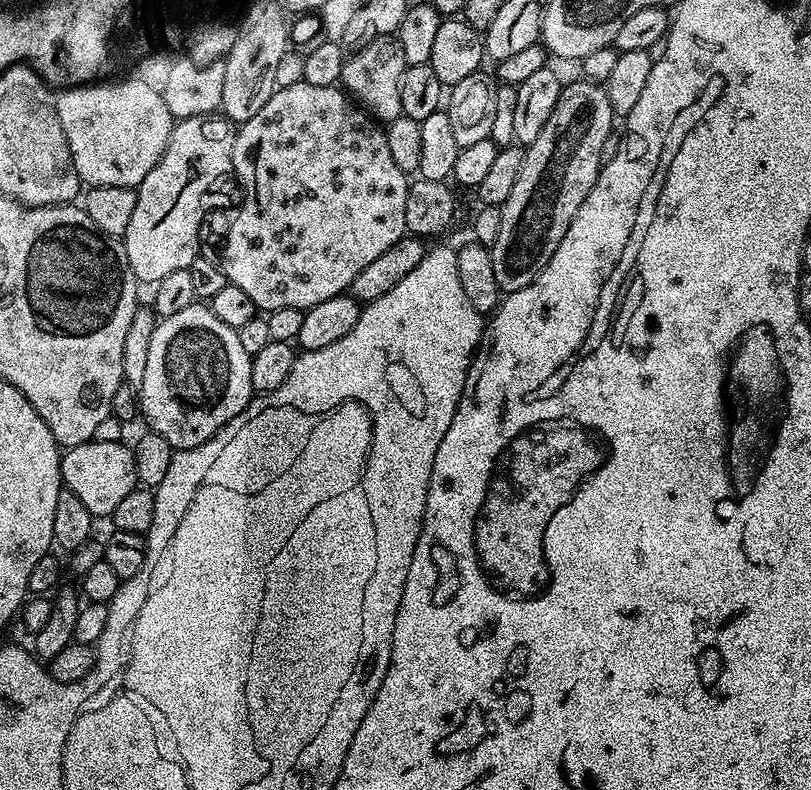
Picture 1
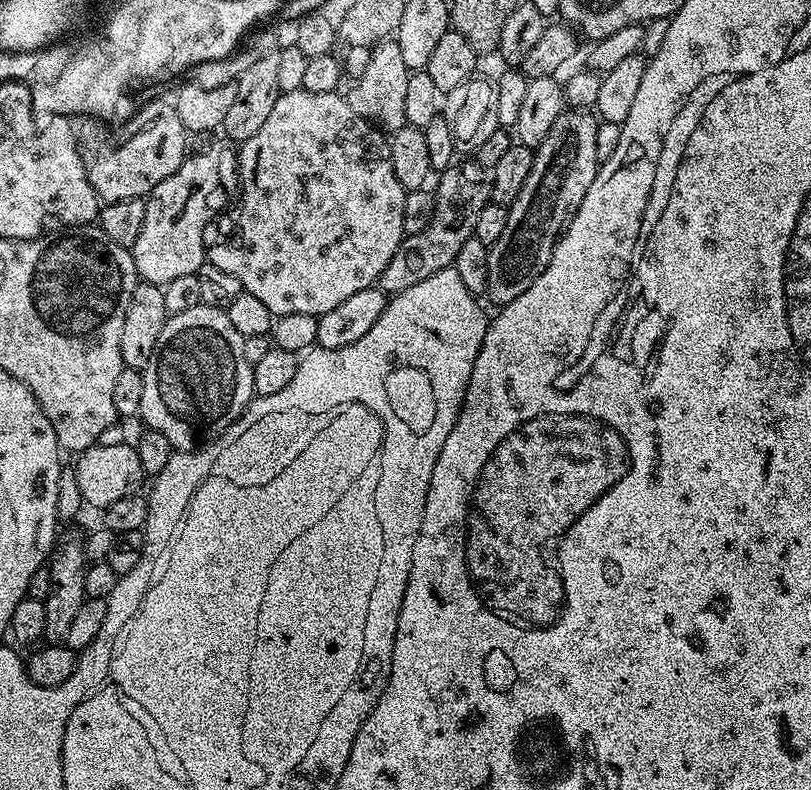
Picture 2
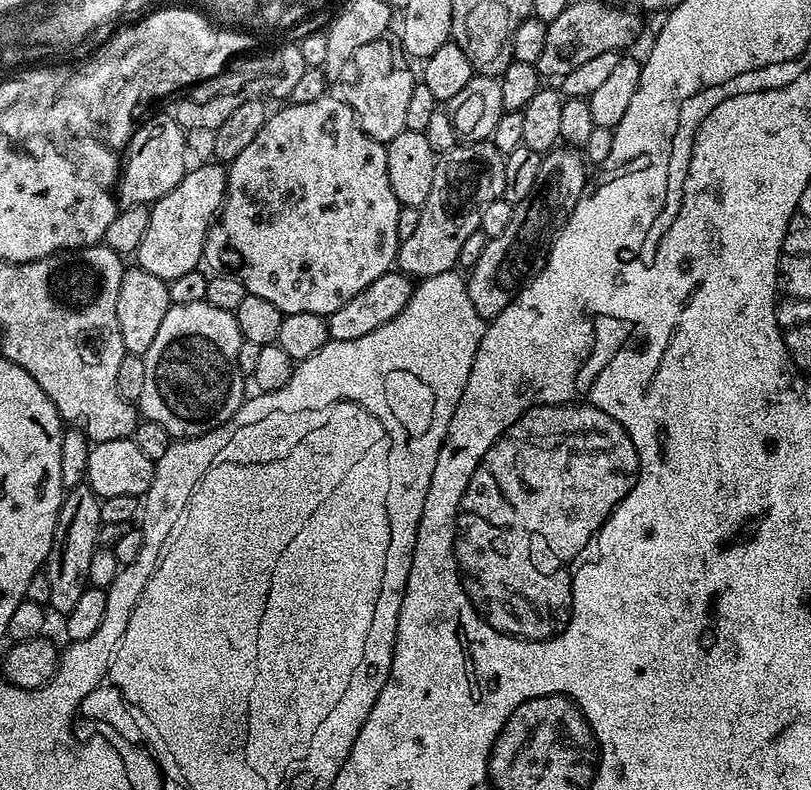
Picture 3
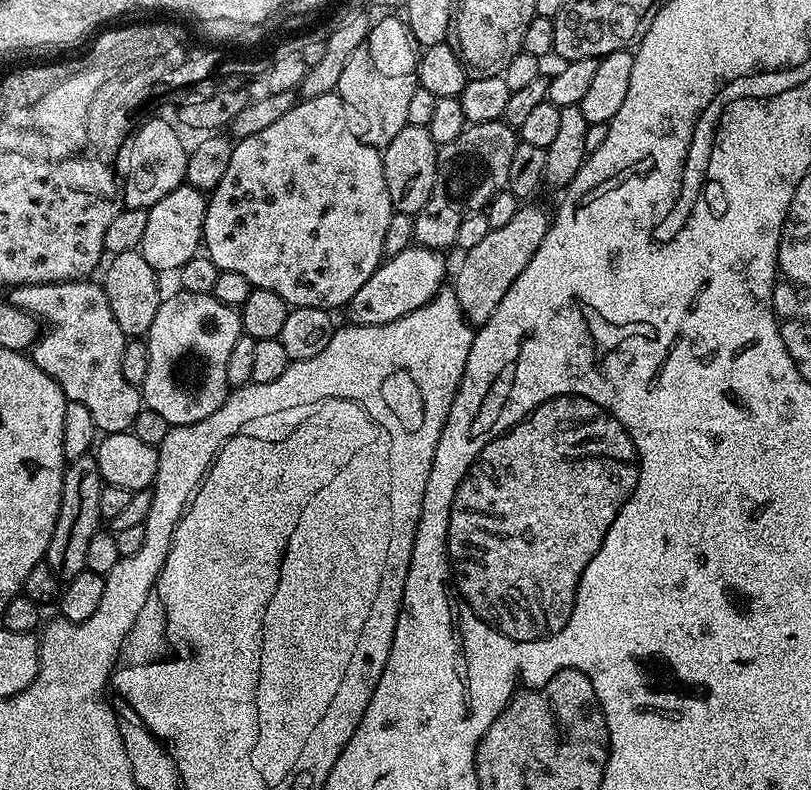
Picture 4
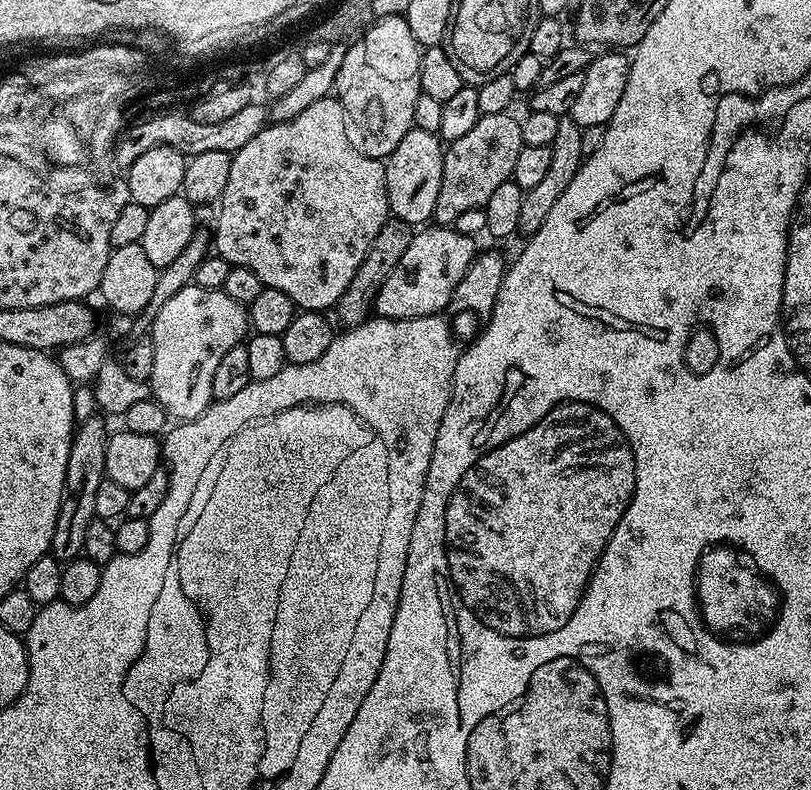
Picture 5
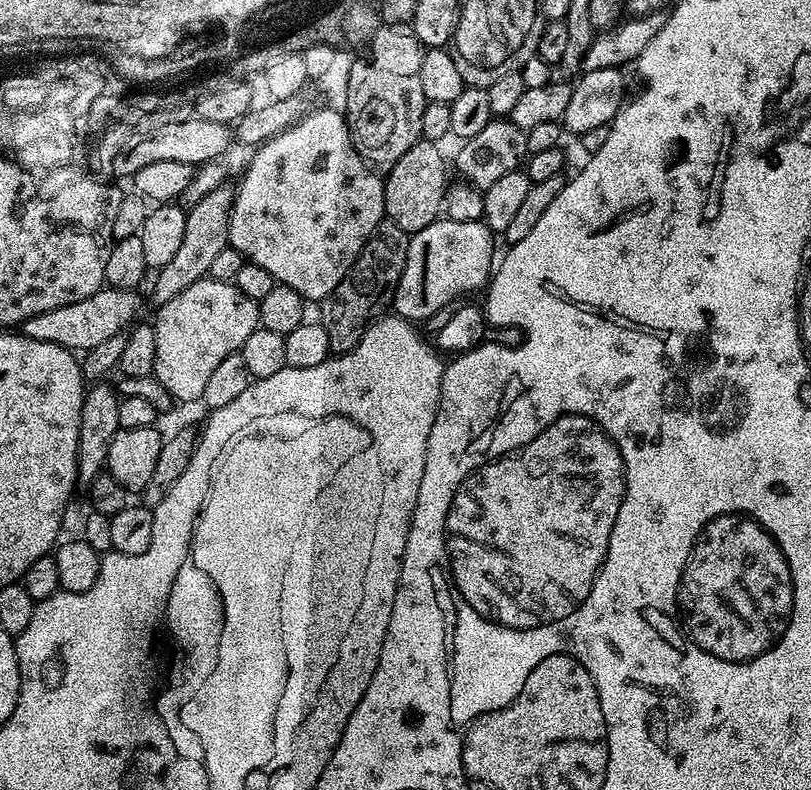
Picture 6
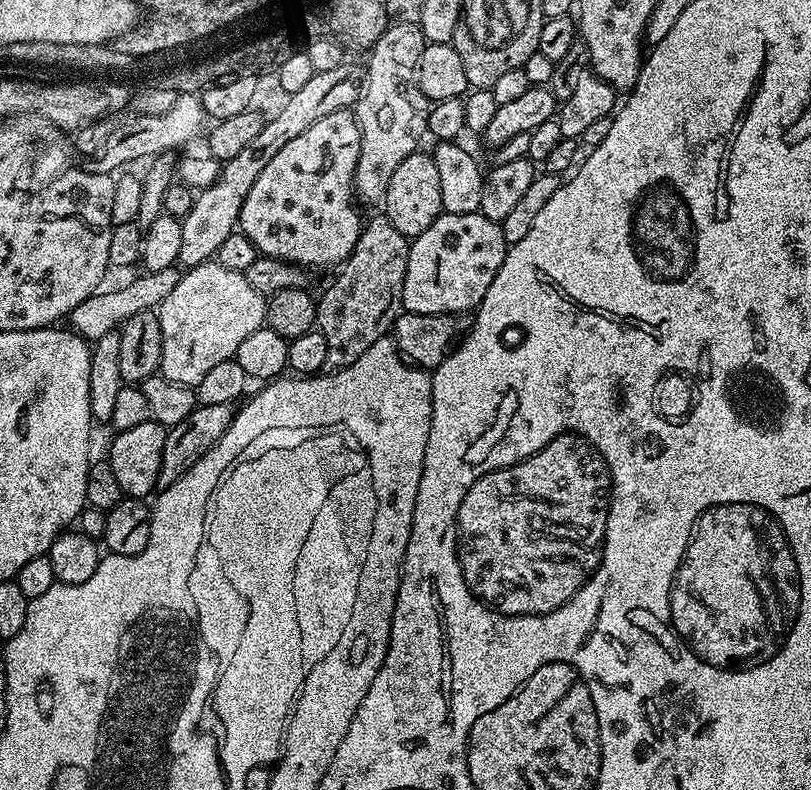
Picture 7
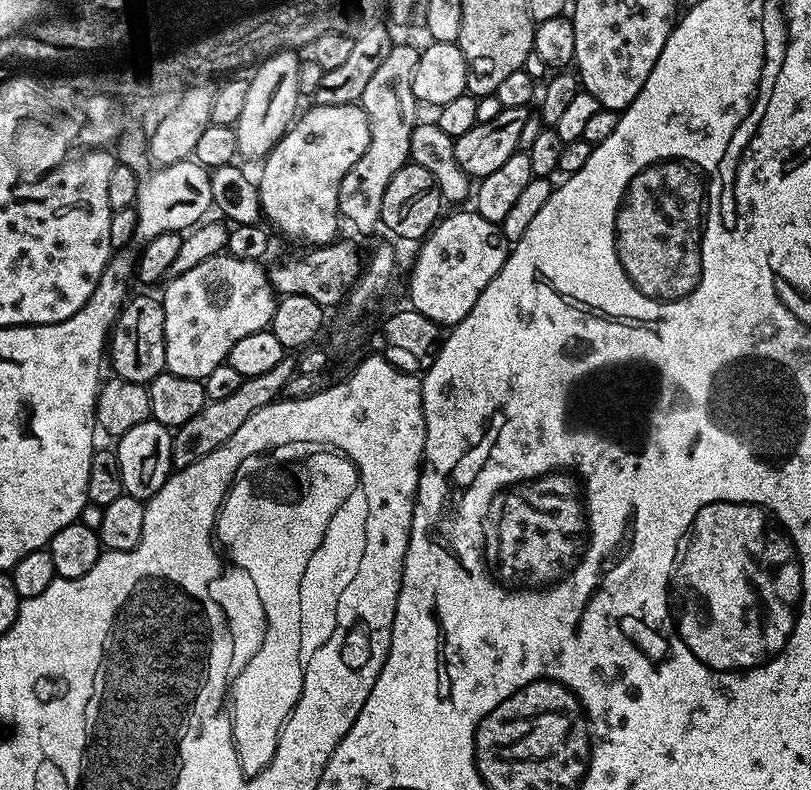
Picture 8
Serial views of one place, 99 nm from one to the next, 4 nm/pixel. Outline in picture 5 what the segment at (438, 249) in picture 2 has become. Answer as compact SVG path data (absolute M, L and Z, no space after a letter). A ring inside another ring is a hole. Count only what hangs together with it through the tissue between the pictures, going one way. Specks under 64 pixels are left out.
M508 112L482 114L468 133L451 141L444 149L442 186L438 190L435 223L452 226L462 210L483 208L490 194L494 194L494 190L498 190L502 182L512 178L514 161L523 148L524 139L517 117L512 117Z

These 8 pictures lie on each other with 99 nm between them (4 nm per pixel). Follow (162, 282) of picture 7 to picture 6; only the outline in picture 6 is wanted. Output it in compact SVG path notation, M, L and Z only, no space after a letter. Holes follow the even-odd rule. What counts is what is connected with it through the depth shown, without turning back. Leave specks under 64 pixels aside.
M102 287L90 294L90 298L82 298L82 302L70 302L70 306L58 306L58 310L46 310L46 314L34 314L34 318L26 318L22 326L23 335L38 342L54 342L83 354L106 342L106 338L114 338L114 334L125 331L137 319L135 316L140 312L140 294L130 288Z

